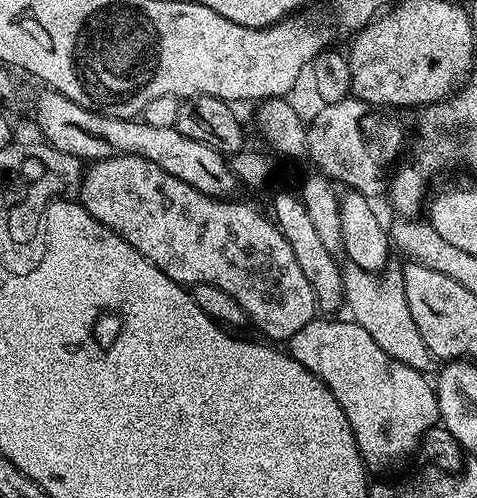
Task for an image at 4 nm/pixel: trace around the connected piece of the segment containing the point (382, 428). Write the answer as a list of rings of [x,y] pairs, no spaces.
[[[314,319],[306,323],[306,327],[302,327],[302,331],[298,331],[298,335],[292,337],[290,342],[292,357],[318,379],[322,379],[326,387],[330,387],[334,399],[338,399],[338,407],[342,407],[342,411],[346,411],[346,419],[350,419],[360,458],[373,474],[402,464],[415,449],[417,452],[421,448],[424,433],[433,429],[440,420],[440,408],[433,382],[431,380],[428,382],[424,378],[427,376],[421,370],[386,355],[386,351],[382,351],[382,347],[378,347],[378,343],[370,339],[370,331],[363,329],[358,322],[351,319],[320,320]]]

